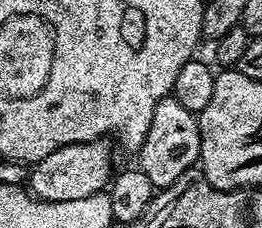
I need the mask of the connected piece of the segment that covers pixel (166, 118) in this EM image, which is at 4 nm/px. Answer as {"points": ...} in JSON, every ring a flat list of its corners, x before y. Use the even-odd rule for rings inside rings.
{"points":[[167,96,155,107,155,115,151,115,151,127,147,127,147,139,139,150,139,168,147,179,151,179,154,190,161,191,173,185,189,168,198,164,201,155,201,132,197,122,198,114,187,111,187,107]]}

